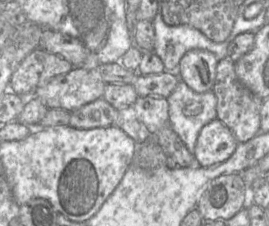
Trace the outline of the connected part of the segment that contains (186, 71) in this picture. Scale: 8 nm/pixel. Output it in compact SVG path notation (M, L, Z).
M192 49L179 62L180 77L193 91L204 93L212 90L219 60L213 52Z

